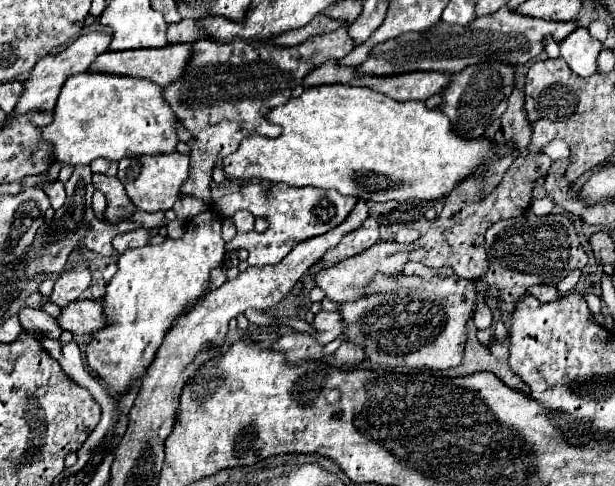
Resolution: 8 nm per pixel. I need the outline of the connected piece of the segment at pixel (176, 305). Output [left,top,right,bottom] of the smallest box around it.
[86,209,224,393]

